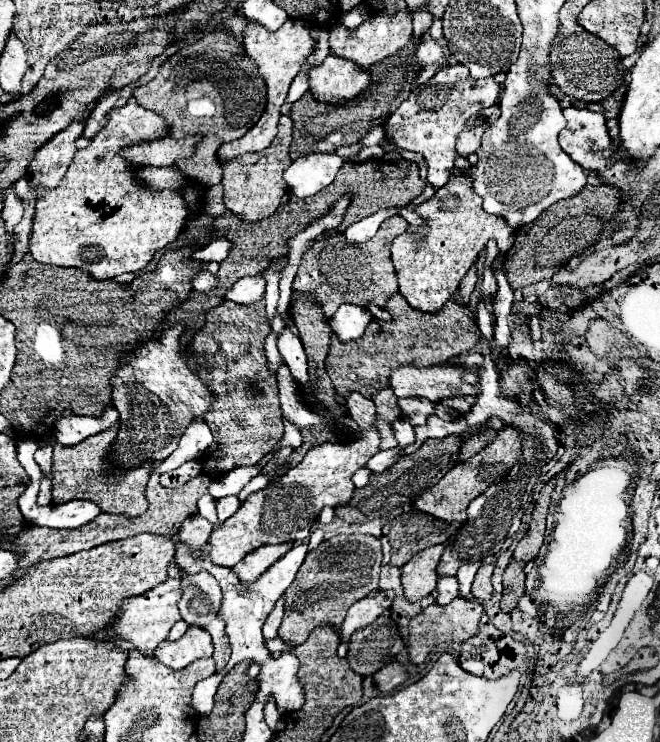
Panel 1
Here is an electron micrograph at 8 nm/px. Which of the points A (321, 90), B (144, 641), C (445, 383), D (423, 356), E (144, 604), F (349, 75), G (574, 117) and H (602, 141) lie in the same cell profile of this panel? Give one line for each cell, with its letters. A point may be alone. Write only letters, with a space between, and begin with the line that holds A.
A F
B E
C
D
G H

